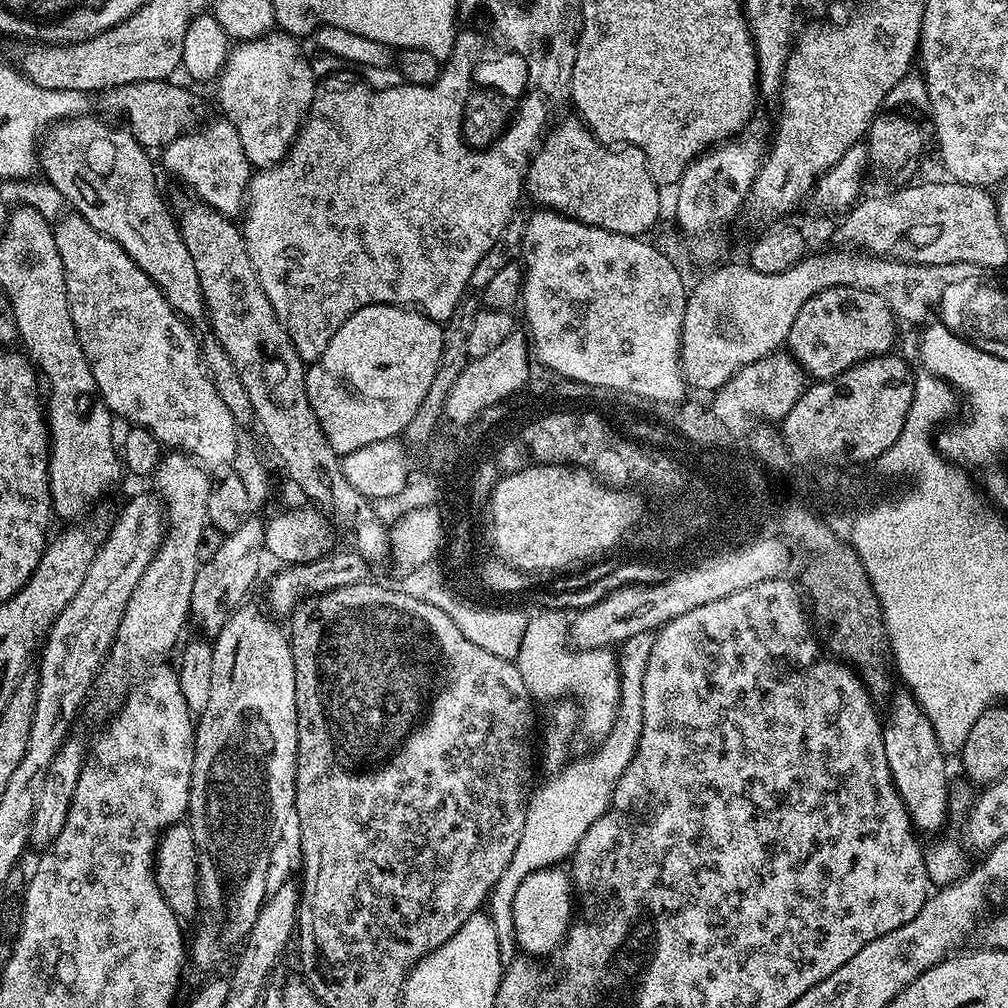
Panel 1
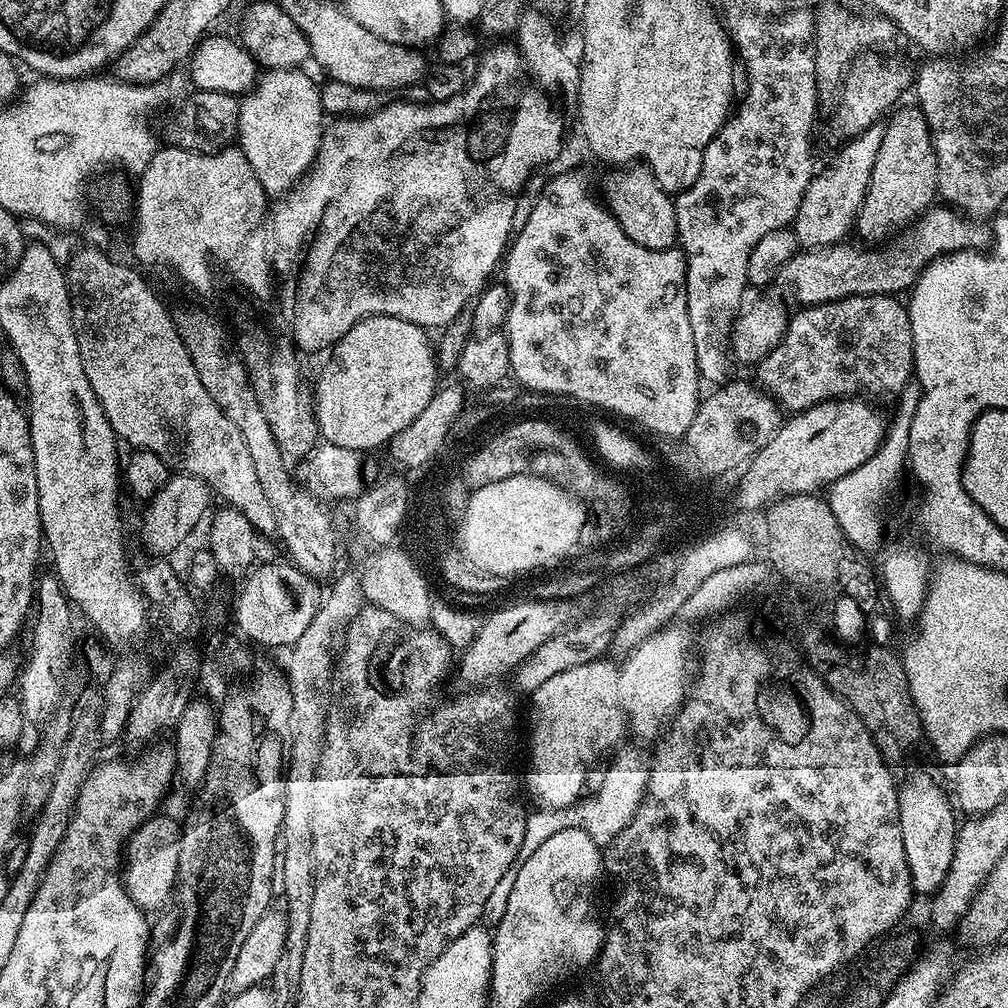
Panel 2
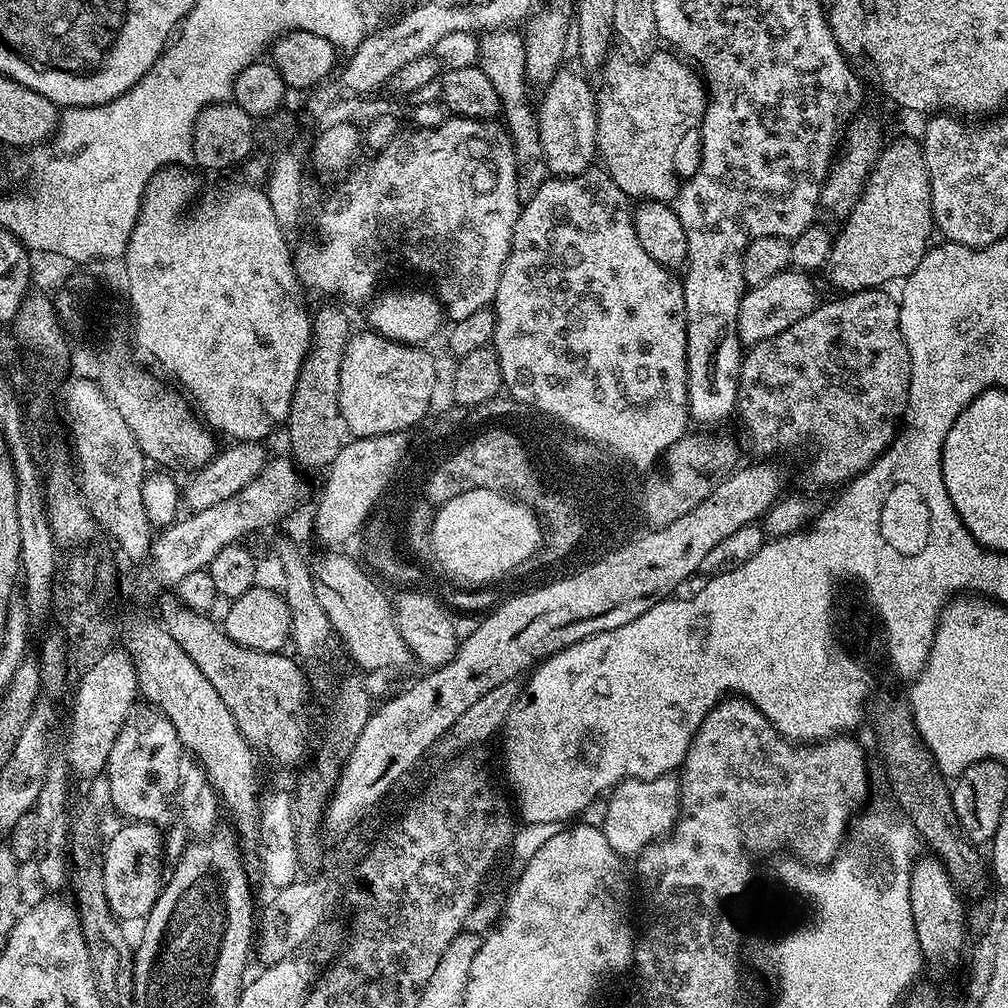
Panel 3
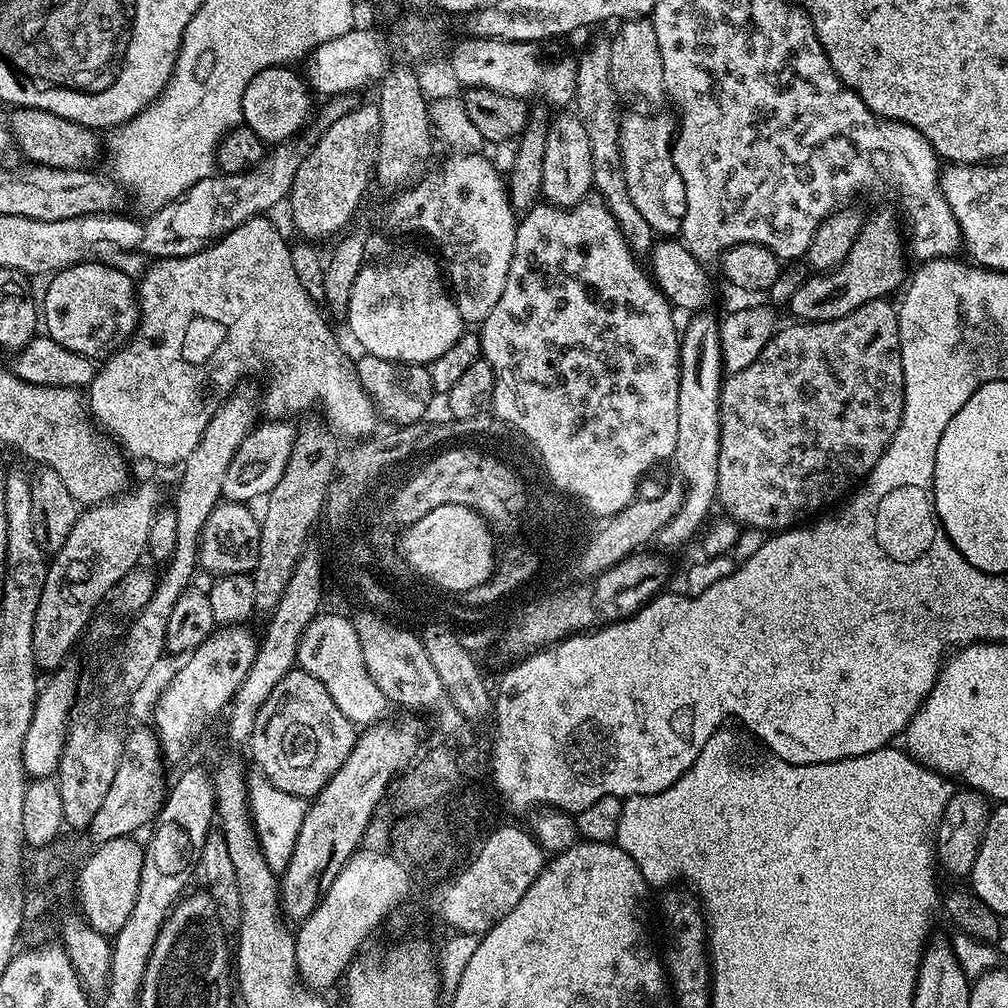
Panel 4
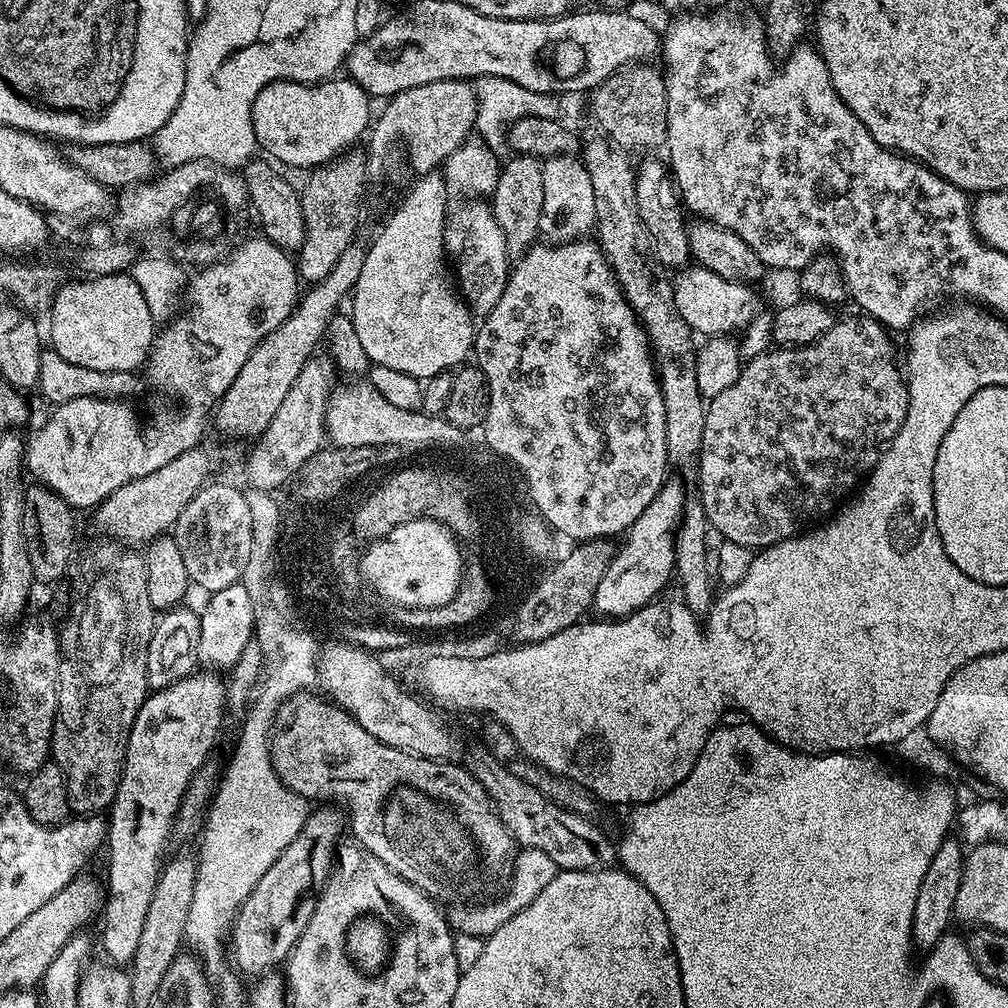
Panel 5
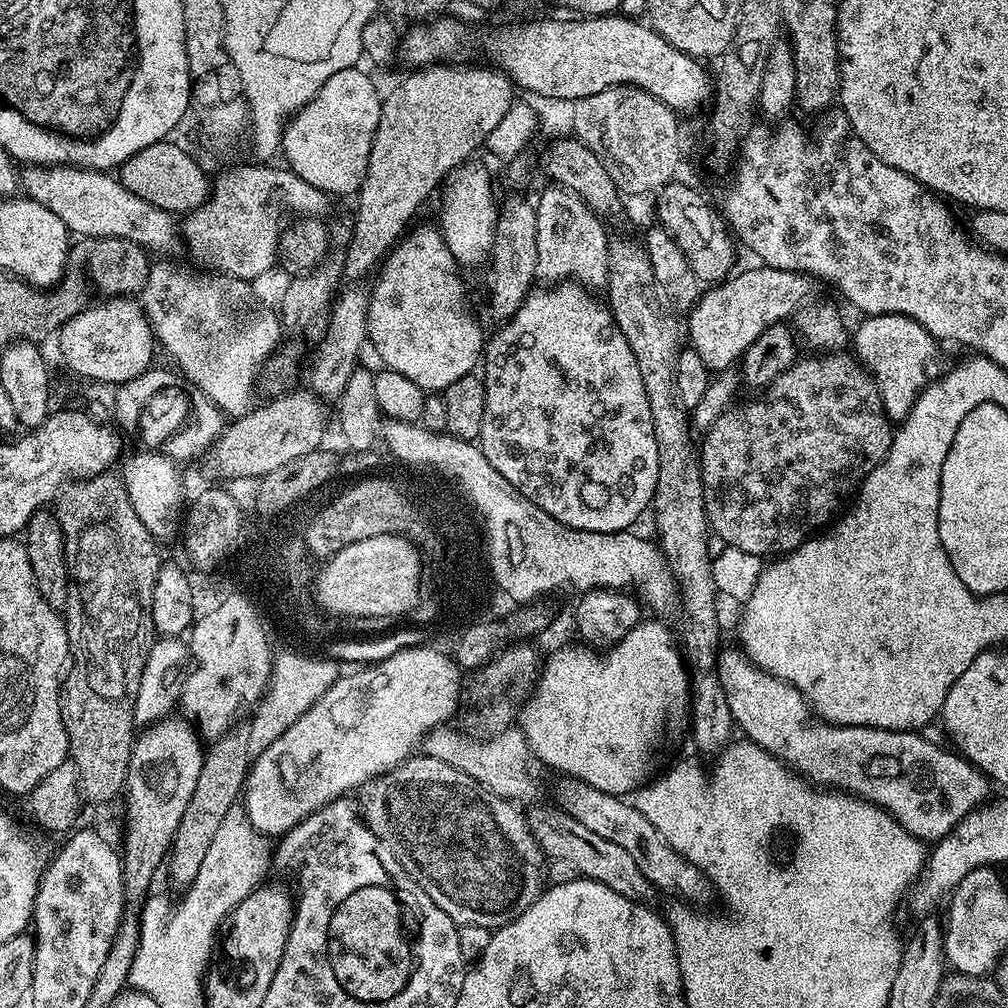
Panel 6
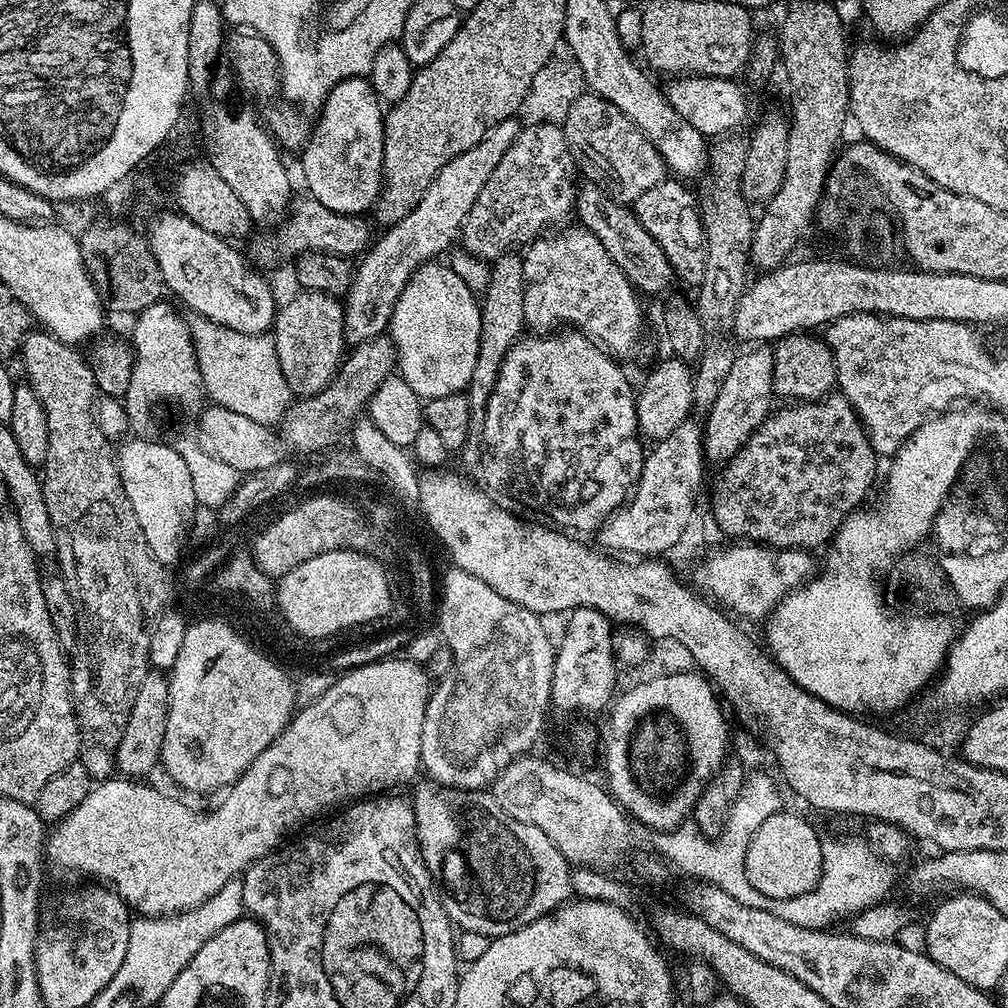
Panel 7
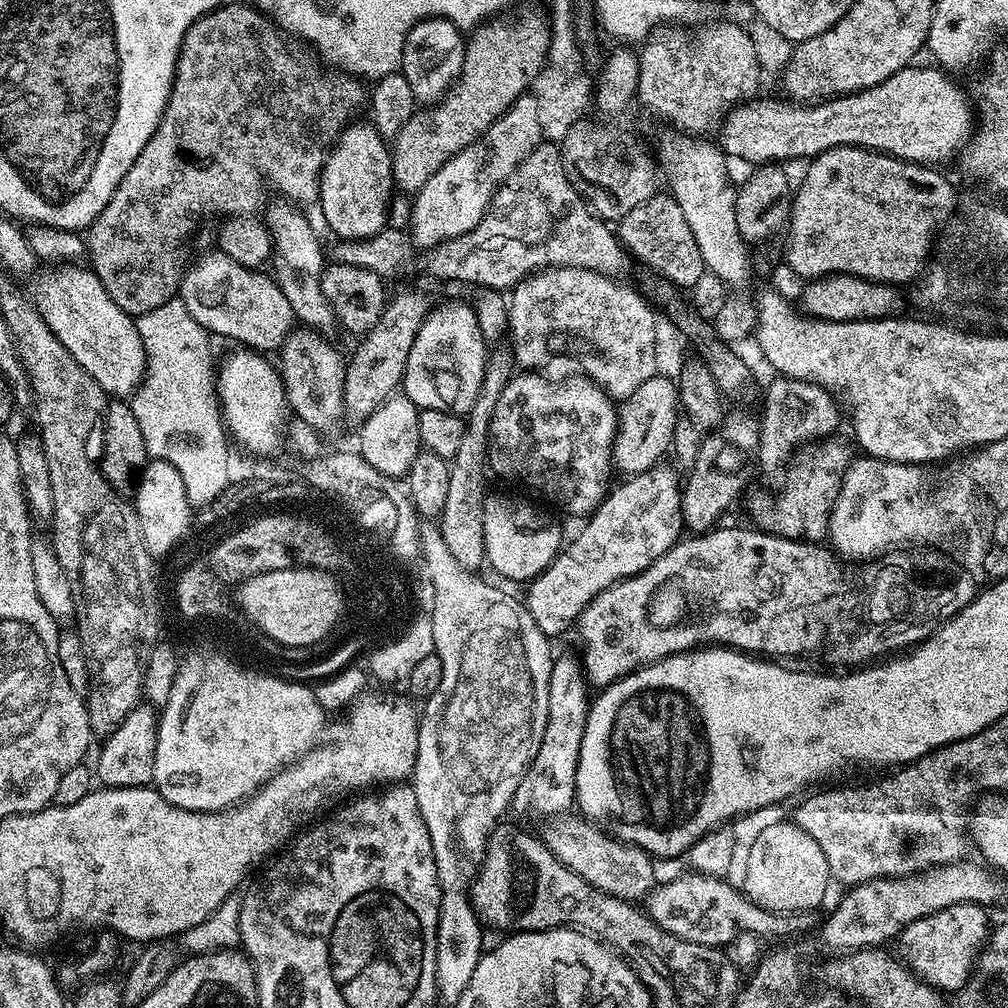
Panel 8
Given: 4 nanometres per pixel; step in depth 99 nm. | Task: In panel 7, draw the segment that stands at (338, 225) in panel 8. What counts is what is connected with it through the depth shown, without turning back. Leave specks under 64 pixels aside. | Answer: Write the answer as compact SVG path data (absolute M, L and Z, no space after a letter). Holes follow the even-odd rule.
M355 76L349 80L338 82L338 86L334 86L330 90L330 94L324 99L318 115L320 115L320 121L315 121L312 134L308 137L308 143L302 149L302 155L304 155L304 184L308 187L307 195L313 200L322 202L322 206L326 206L326 210L334 210L338 214L364 216L371 213L376 207L376 200L380 196L380 189L384 183L384 117L386 112L382 107L380 97L372 89L372 84L368 78Z

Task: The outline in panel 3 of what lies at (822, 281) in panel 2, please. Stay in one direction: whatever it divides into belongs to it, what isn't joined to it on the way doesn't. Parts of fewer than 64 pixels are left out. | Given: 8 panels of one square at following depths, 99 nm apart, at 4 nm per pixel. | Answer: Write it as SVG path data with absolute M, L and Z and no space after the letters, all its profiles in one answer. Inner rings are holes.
M789 270L774 274L770 282L762 282L756 288L748 288L736 319L741 345L751 346L774 338L774 334L782 334L782 330L794 326L798 318L806 318L806 314L815 310L817 304L821 303L822 296L816 293L816 284L811 279L813 277L805 271Z

